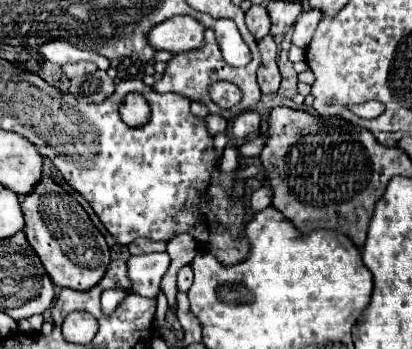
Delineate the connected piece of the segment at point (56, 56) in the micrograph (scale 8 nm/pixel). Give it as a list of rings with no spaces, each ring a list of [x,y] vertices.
[[[48,42],[44,46],[40,46],[40,52],[54,64],[70,64],[70,62],[92,62],[96,64],[98,68],[102,70],[108,70],[110,62],[108,58],[96,54],[96,52],[90,52],[90,50],[78,50],[76,46],[68,44],[68,42]]]

